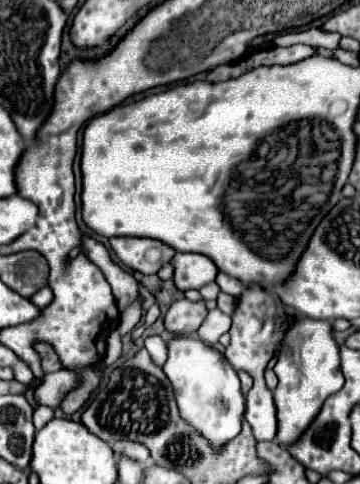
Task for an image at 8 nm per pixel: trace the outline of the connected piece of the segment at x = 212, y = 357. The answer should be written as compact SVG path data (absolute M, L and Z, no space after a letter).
M174 337L168 343L168 359L164 373L172 381L180 415L190 421L214 447L220 447L240 433L240 421L244 417L244 395L240 393L240 381L234 369L226 363L218 349L204 345L198 339Z

